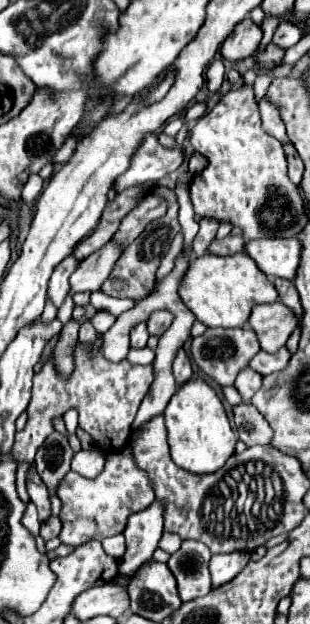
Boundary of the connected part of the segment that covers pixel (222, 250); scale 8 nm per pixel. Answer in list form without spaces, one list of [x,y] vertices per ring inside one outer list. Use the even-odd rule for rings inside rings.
[[[226,236],[222,242],[214,240],[208,250],[212,254],[218,254],[218,256],[230,256],[230,254],[242,252],[244,246],[246,246],[246,240],[242,236]]]

